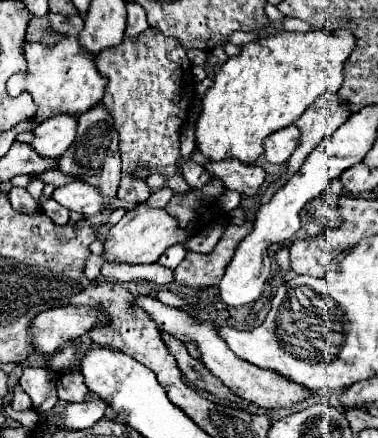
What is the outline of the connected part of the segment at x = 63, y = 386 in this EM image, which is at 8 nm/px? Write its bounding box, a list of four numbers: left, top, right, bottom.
[58,371,88,403]

